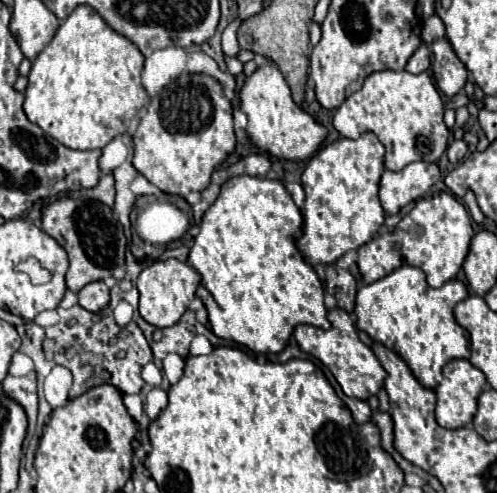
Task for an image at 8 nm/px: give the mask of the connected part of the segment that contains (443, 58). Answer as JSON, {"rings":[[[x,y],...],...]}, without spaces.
{"rings":[[[439,39],[435,43],[431,43],[431,51],[433,51],[433,79],[437,83],[437,87],[447,95],[453,97],[457,95],[467,81],[467,67],[459,61],[459,57],[455,55],[451,43],[447,39]]]}

